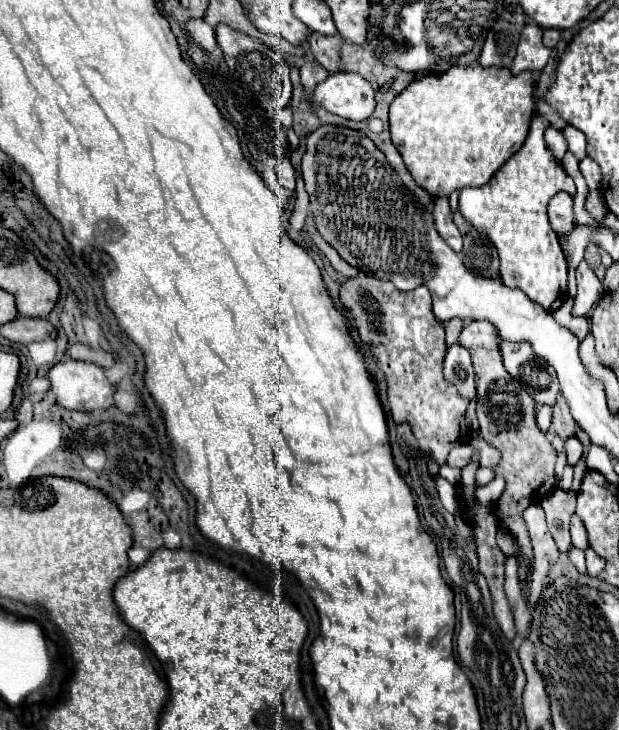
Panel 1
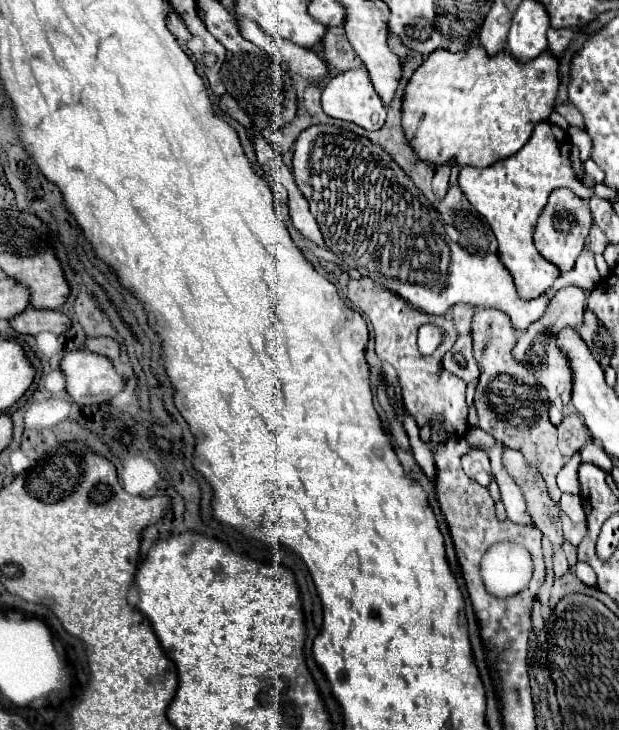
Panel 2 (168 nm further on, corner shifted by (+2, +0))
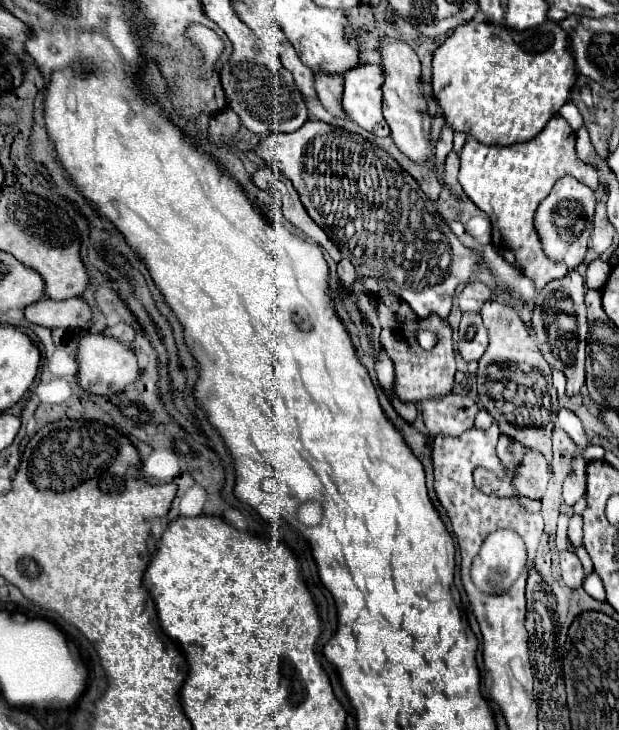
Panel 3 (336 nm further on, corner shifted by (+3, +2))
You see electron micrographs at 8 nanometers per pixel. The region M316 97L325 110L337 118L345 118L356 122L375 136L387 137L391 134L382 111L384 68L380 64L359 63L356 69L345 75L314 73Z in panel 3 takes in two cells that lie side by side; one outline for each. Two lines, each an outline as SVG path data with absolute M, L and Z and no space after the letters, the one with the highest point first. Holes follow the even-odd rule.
M359 63L344 78L342 107L348 119L375 136L391 134L382 111L384 68L380 64Z
M314 73L316 97L325 110L337 118L347 119L342 107L343 75Z

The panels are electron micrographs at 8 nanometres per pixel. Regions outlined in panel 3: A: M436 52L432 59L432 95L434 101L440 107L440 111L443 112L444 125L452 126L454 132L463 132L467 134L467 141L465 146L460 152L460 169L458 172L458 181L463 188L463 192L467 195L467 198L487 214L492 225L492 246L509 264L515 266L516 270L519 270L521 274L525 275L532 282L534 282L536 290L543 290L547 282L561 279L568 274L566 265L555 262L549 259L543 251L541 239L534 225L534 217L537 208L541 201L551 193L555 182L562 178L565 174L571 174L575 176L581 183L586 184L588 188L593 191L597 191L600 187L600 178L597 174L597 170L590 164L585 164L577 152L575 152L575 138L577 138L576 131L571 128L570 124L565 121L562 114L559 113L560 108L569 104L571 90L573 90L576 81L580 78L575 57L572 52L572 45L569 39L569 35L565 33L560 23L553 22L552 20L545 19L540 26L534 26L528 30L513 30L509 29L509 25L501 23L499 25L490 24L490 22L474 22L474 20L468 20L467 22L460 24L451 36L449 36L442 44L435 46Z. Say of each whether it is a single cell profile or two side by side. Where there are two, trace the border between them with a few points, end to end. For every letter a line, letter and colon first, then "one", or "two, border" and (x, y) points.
A: two, border (558, 113), (532, 138), (518, 143), (488, 144), (467, 135)

